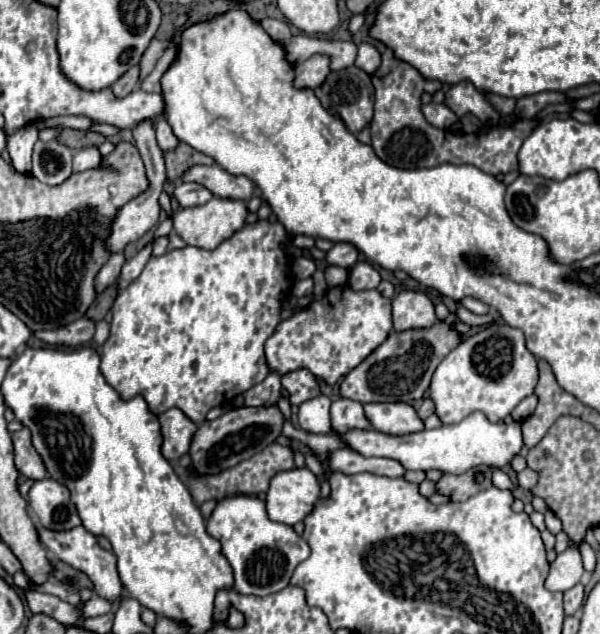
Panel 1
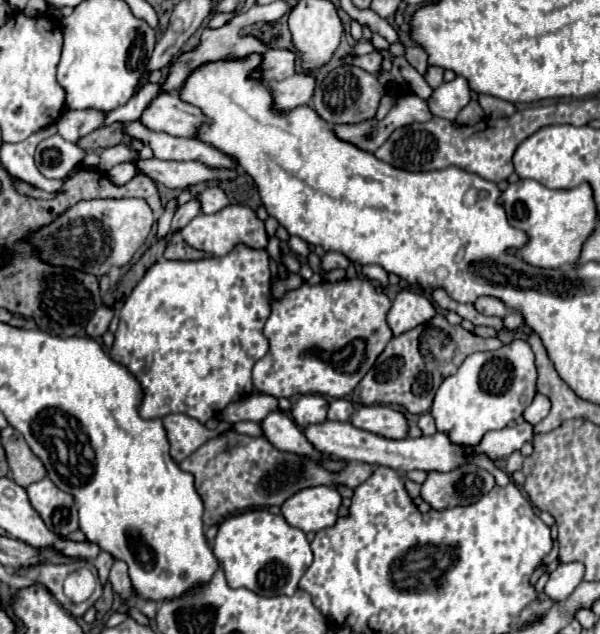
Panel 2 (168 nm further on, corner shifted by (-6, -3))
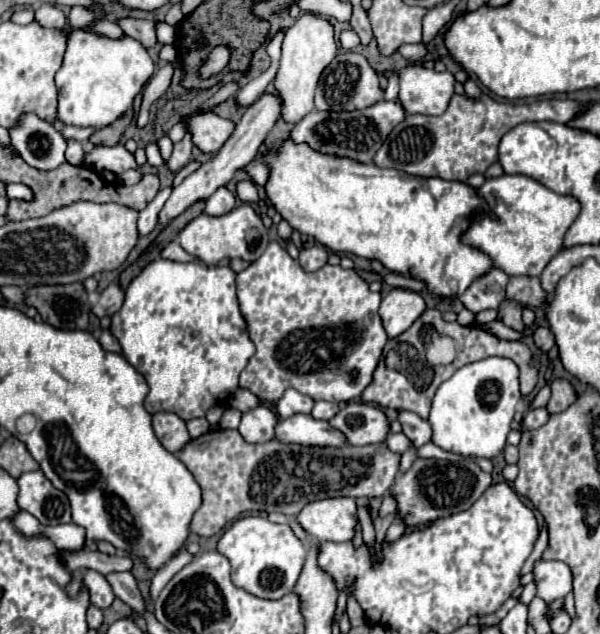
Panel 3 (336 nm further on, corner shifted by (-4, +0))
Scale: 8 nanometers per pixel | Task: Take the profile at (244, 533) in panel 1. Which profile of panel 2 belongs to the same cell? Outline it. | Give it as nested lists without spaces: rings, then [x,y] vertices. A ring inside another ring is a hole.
[[[264,508],[246,510],[222,520],[212,550],[232,588],[248,588],[260,596],[292,596],[298,590],[298,580],[312,564],[312,548],[306,534],[292,528],[284,516],[270,514]]]

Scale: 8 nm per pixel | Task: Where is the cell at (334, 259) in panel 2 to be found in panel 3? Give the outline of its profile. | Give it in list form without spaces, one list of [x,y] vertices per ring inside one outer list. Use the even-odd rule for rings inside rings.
[[[314,245],[300,251],[298,263],[304,271],[318,271],[322,265],[326,265],[326,259],[328,259],[328,251],[320,245]]]

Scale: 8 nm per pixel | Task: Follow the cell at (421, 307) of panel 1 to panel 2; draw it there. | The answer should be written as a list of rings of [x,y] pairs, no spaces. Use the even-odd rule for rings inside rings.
[[[400,292],[396,300],[392,302],[390,314],[388,314],[388,326],[392,328],[394,336],[400,336],[402,332],[408,332],[416,328],[418,324],[424,324],[436,316],[434,304],[416,292]]]

